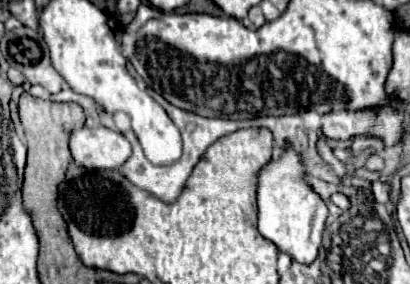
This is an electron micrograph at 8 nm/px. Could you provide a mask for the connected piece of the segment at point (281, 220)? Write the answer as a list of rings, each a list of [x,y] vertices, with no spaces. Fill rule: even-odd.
[[[290,146],[286,152],[278,154],[278,158],[274,158],[260,170],[258,230],[266,240],[274,242],[280,252],[286,252],[290,258],[302,264],[310,264],[318,256],[326,216],[328,216],[326,204],[304,182],[304,168],[300,164],[300,156]]]

